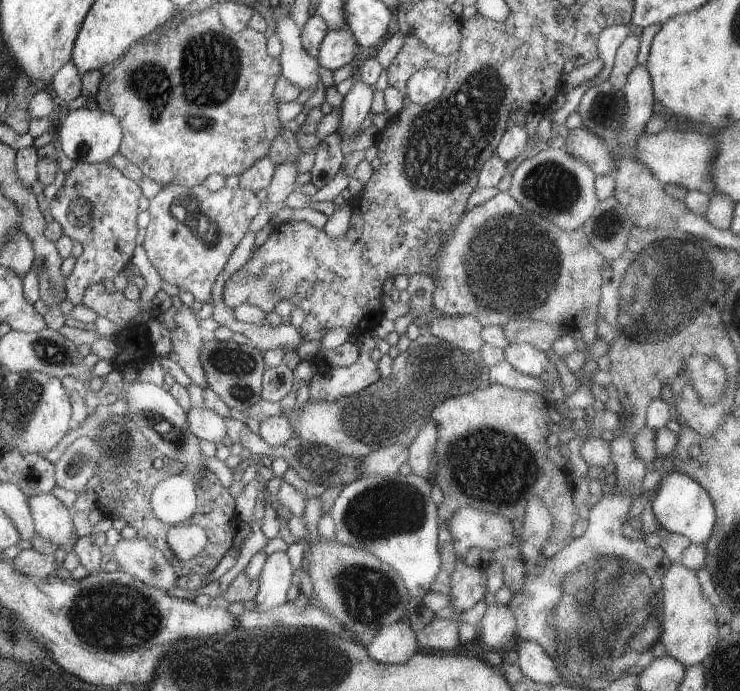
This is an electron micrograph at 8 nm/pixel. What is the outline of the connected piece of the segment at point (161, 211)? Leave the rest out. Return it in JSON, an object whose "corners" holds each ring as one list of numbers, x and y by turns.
{"corners":[[171,185,150,200,150,224,142,246,160,277,170,285,190,292,201,303,211,303,212,287,224,270,236,244,246,236,250,222,260,213,260,200,253,191,220,188,210,191,203,185]]}

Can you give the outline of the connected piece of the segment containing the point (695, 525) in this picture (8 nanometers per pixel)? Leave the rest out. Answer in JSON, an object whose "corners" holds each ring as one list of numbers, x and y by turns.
{"corners":[[674,469,662,479,657,489,652,508,660,526,670,533,688,538,692,545,704,546,705,550,706,544,715,532,717,522,715,502,712,501,709,493,696,481]]}

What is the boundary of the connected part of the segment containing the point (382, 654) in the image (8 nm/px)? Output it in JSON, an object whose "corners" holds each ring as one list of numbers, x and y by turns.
{"corners":[[401,620,380,628,366,648,379,664,403,664,418,653,418,642,408,621]]}

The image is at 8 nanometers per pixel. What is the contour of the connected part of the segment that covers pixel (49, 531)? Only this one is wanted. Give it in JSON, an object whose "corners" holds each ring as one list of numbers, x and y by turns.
{"corners":[[55,492,36,494,29,498,27,504,29,505,37,535,57,544,58,548,61,548,64,544,75,543,78,536,72,535,72,531,75,529,73,520,70,516,69,508,66,508,61,502,59,494]]}

